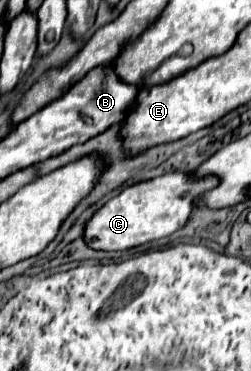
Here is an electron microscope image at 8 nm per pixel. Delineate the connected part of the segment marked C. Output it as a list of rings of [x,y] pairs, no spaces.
[[[167,173],[151,181],[135,183],[123,189],[123,193],[119,193],[111,201],[107,201],[85,223],[83,239],[91,249],[97,251],[125,251],[159,237],[167,237],[187,223],[193,211],[193,197],[209,191],[217,183],[217,177],[205,177],[195,181],[191,173]]]

